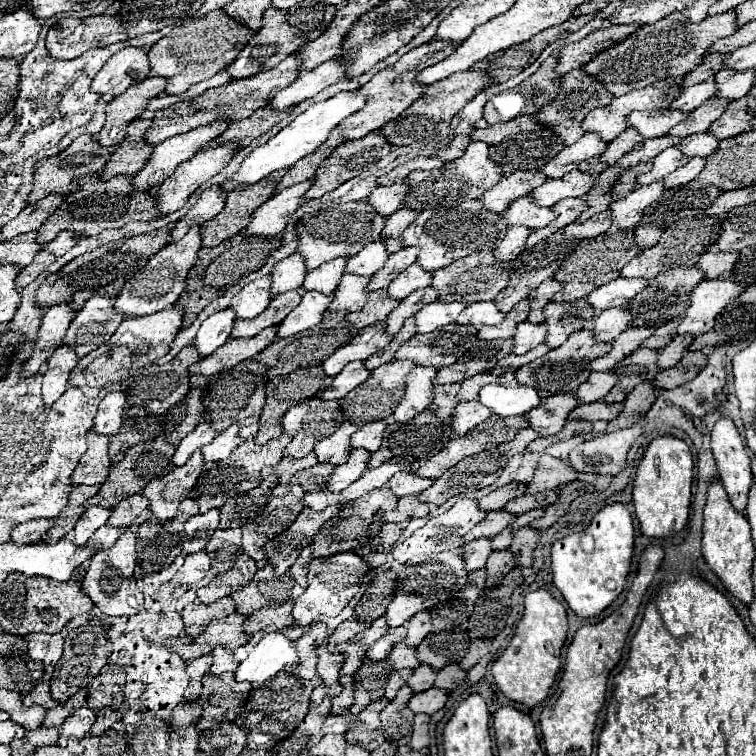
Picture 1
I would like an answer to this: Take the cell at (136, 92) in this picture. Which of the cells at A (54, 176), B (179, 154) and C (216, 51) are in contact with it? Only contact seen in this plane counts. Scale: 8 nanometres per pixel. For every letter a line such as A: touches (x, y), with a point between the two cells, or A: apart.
A: touches (103, 144)
B: apart
C: touches (164, 78)

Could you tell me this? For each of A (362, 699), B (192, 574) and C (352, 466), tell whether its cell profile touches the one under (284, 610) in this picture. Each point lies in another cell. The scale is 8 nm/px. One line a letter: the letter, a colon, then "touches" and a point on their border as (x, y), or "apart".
A: apart
B: apart
C: apart

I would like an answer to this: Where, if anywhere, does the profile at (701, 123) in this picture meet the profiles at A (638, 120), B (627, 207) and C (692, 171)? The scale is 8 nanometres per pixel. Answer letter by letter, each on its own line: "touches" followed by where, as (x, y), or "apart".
A: touches (679, 122)
B: apart
C: apart

